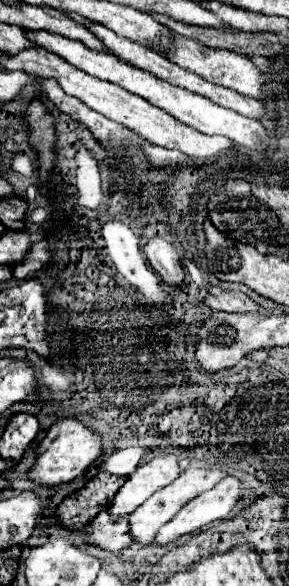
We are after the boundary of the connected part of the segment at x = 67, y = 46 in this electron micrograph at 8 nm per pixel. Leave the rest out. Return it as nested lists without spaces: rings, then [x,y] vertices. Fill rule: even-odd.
[[[24,31],[28,33],[28,37],[32,37],[32,41],[36,41],[36,45],[60,55],[62,59],[66,59],[70,65],[98,77],[104,81],[110,81],[114,85],[120,85],[122,89],[136,93],[140,97],[144,97],[148,103],[164,109],[166,113],[170,113],[172,117],[176,117],[178,121],[206,133],[206,135],[224,135],[228,139],[232,139],[238,145],[244,145],[248,149],[256,149],[256,151],[264,151],[270,145],[270,137],[266,135],[266,129],[260,125],[260,121],[256,119],[248,119],[242,115],[236,115],[230,109],[224,109],[216,103],[212,103],[210,99],[196,95],[188,89],[180,89],[176,85],[170,85],[168,81],[160,81],[158,77],[152,77],[152,73],[136,67],[136,65],[128,65],[124,59],[112,55],[112,53],[92,53],[92,49],[88,49],[86,45],[80,45],[80,41],[68,41],[68,37],[56,37],[54,33],[32,33],[32,31]]]

